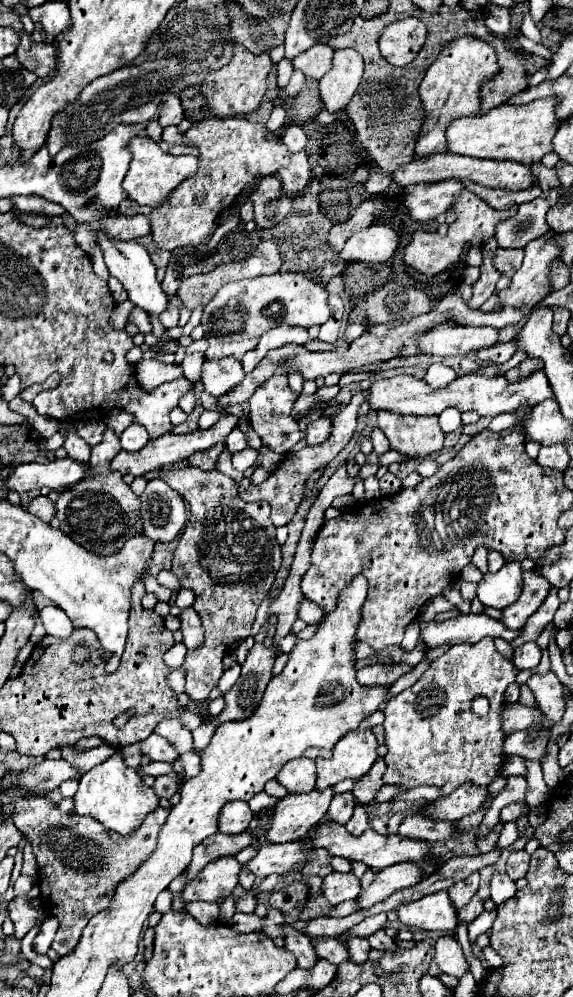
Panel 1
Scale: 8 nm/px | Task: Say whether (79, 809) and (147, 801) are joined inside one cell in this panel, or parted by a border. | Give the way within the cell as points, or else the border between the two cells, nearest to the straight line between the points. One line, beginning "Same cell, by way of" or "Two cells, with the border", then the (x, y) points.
Same cell, by way of (112, 797)

